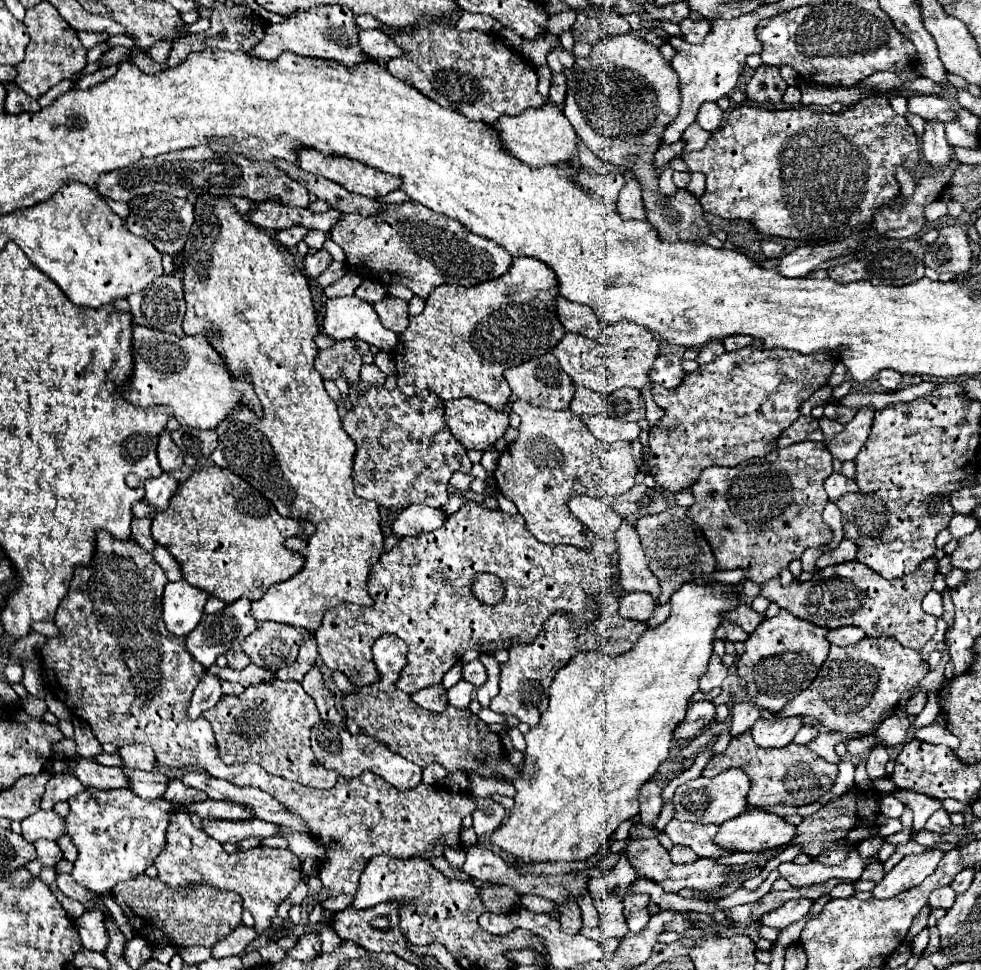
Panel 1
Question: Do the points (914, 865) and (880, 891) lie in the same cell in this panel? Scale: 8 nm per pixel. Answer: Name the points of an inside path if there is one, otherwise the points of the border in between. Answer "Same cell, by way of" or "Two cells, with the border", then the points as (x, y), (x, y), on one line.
Same cell, by way of (883, 894)

